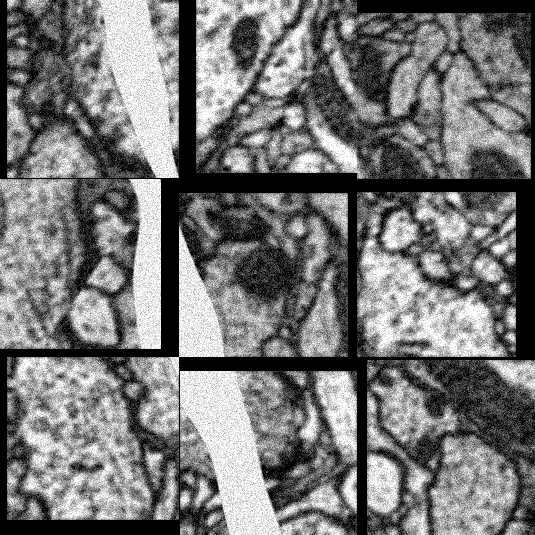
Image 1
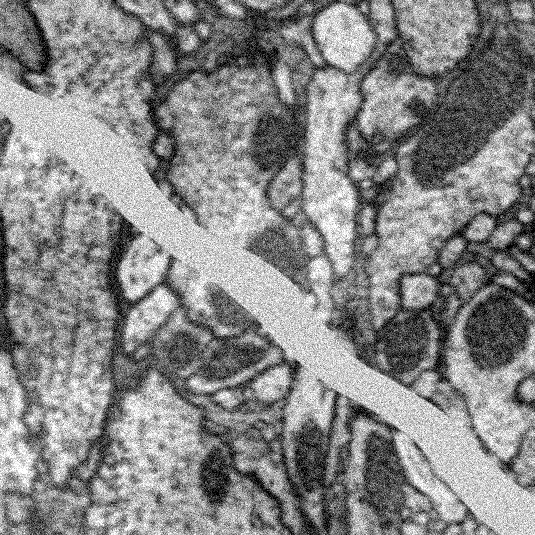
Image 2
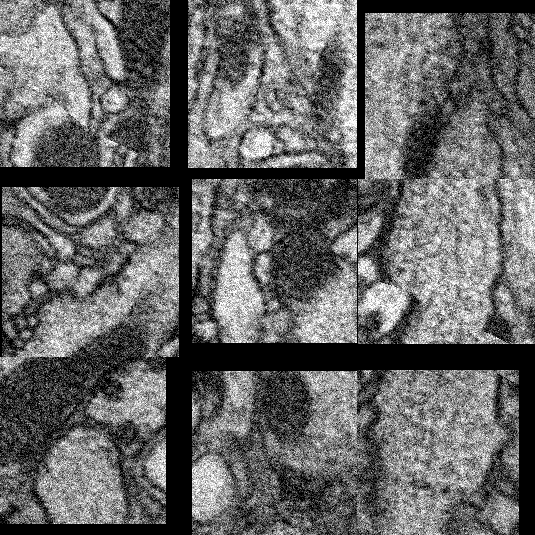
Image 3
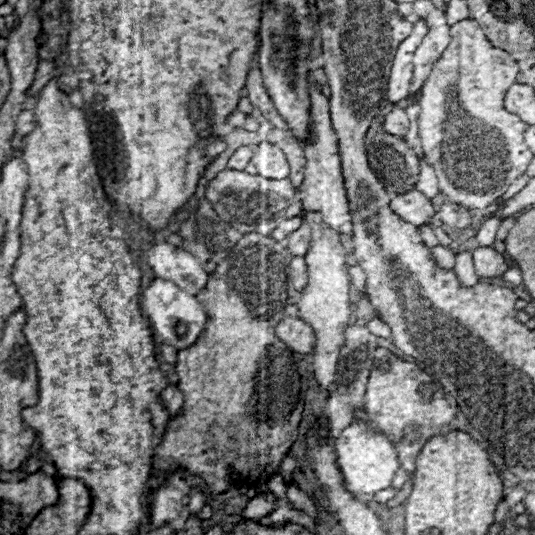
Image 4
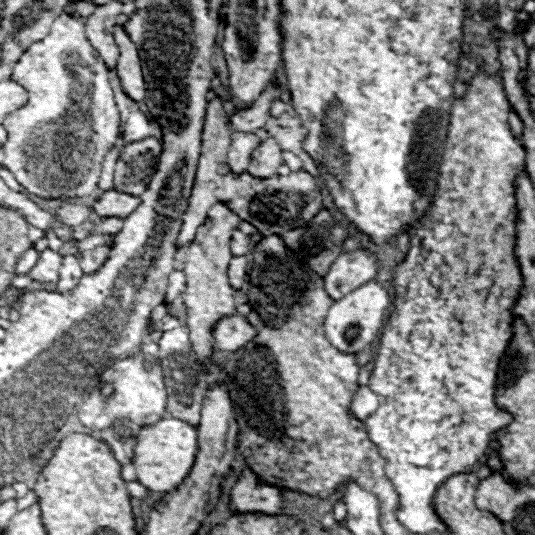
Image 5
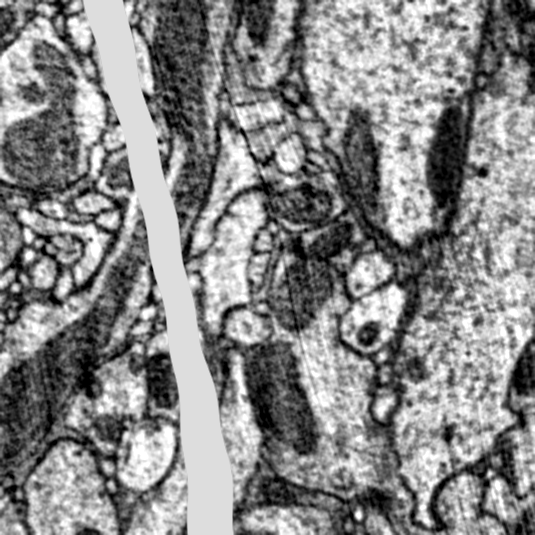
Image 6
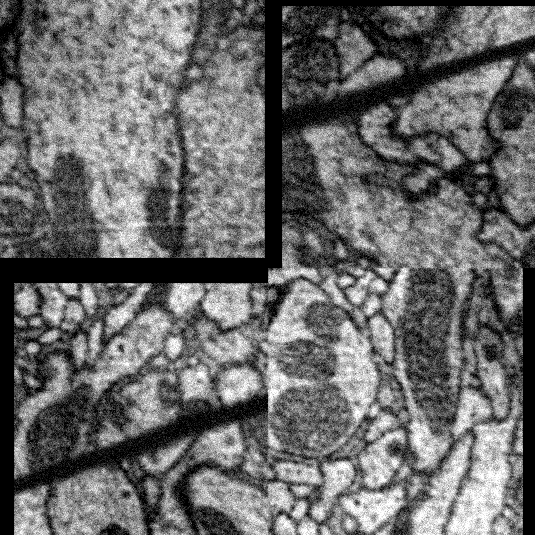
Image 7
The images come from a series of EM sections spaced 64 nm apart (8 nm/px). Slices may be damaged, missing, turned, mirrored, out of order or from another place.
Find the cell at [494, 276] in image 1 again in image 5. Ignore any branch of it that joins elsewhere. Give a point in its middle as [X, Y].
[50, 261]

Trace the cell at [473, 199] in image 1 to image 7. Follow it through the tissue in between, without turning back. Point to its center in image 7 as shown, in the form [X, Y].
[316, 375]

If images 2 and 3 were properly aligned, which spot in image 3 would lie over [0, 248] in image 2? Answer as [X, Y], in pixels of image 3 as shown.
[489, 326]

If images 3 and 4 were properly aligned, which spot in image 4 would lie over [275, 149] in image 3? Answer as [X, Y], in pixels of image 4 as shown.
[253, 169]

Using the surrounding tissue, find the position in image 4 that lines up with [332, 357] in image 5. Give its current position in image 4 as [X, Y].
[202, 357]

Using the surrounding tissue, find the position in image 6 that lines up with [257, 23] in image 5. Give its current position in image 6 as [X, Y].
[269, 21]

